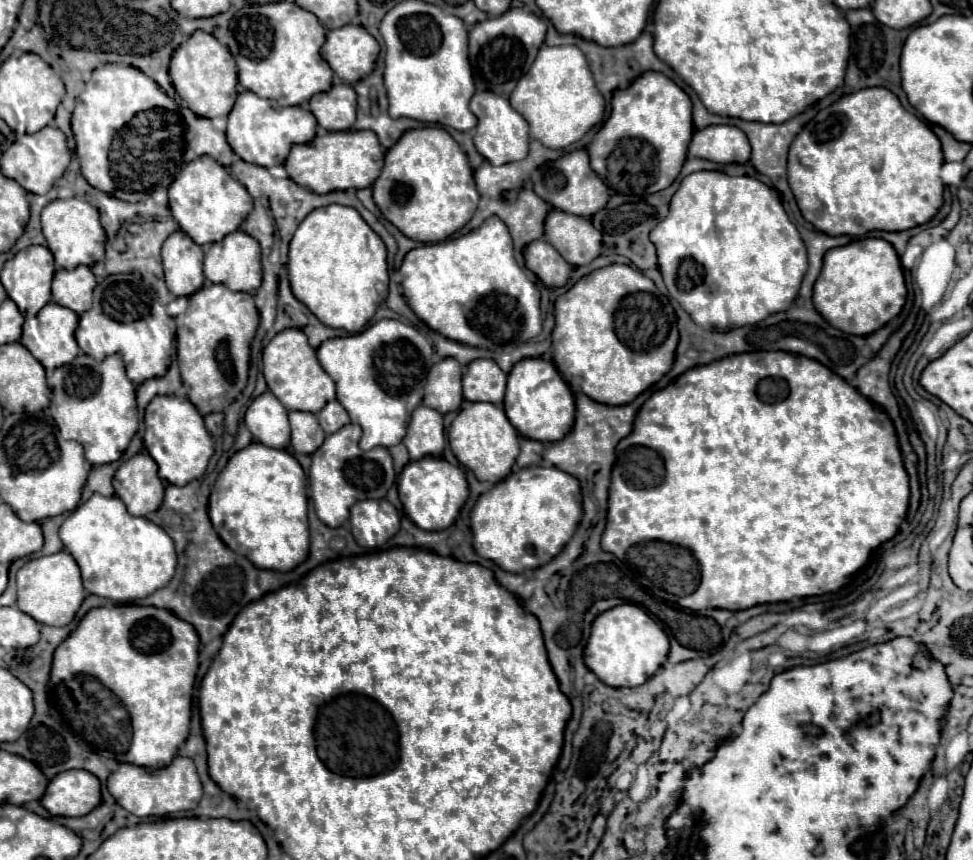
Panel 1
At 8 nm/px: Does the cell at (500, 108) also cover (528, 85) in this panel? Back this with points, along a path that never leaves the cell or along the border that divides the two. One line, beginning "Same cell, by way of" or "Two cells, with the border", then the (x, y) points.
Two cells, with the border (508, 98), (511, 106), (518, 110), (527, 121), (531, 140)

